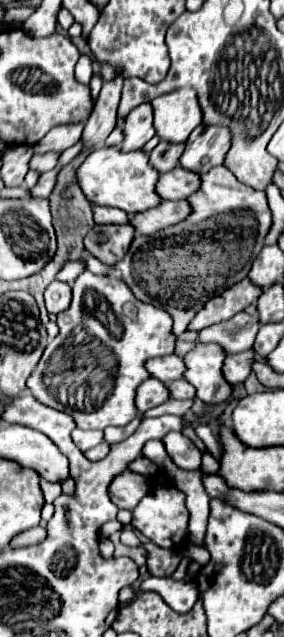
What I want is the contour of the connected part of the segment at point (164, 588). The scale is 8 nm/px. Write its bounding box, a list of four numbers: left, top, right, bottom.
[132,577,198,613]

